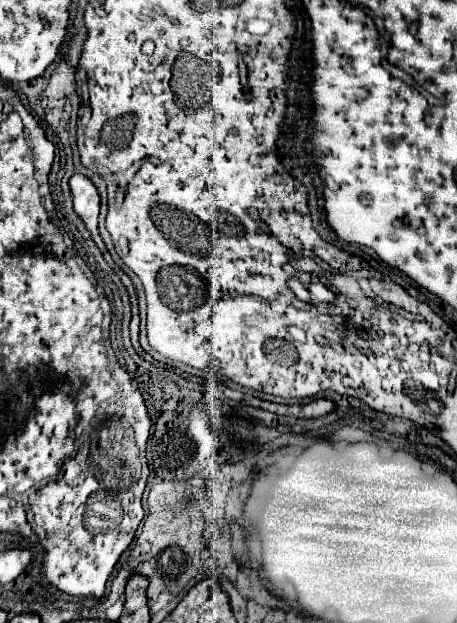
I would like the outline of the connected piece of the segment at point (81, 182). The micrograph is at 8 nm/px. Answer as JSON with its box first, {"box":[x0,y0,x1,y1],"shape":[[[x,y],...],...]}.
{"box":[69,173,107,253],"shape":[[[75,173],[69,179],[69,187],[71,187],[71,193],[73,193],[73,205],[75,205],[77,215],[87,225],[87,229],[93,235],[93,241],[97,243],[97,247],[103,253],[107,253],[107,249],[105,249],[105,245],[101,241],[99,229],[97,229],[97,217],[99,217],[99,193],[97,193],[97,187],[87,177],[83,177],[79,173]]]}

